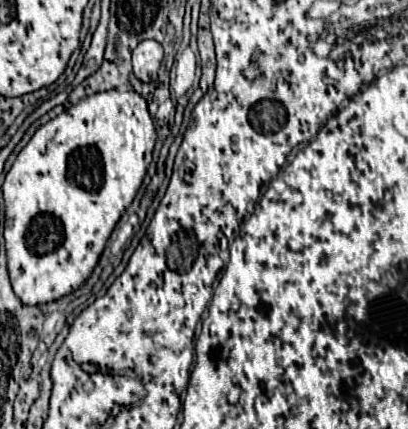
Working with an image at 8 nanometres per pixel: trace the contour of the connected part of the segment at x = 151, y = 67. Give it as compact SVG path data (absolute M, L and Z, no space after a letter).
M143 40L133 50L133 72L141 82L157 80L157 70L163 60L163 46L155 40Z

